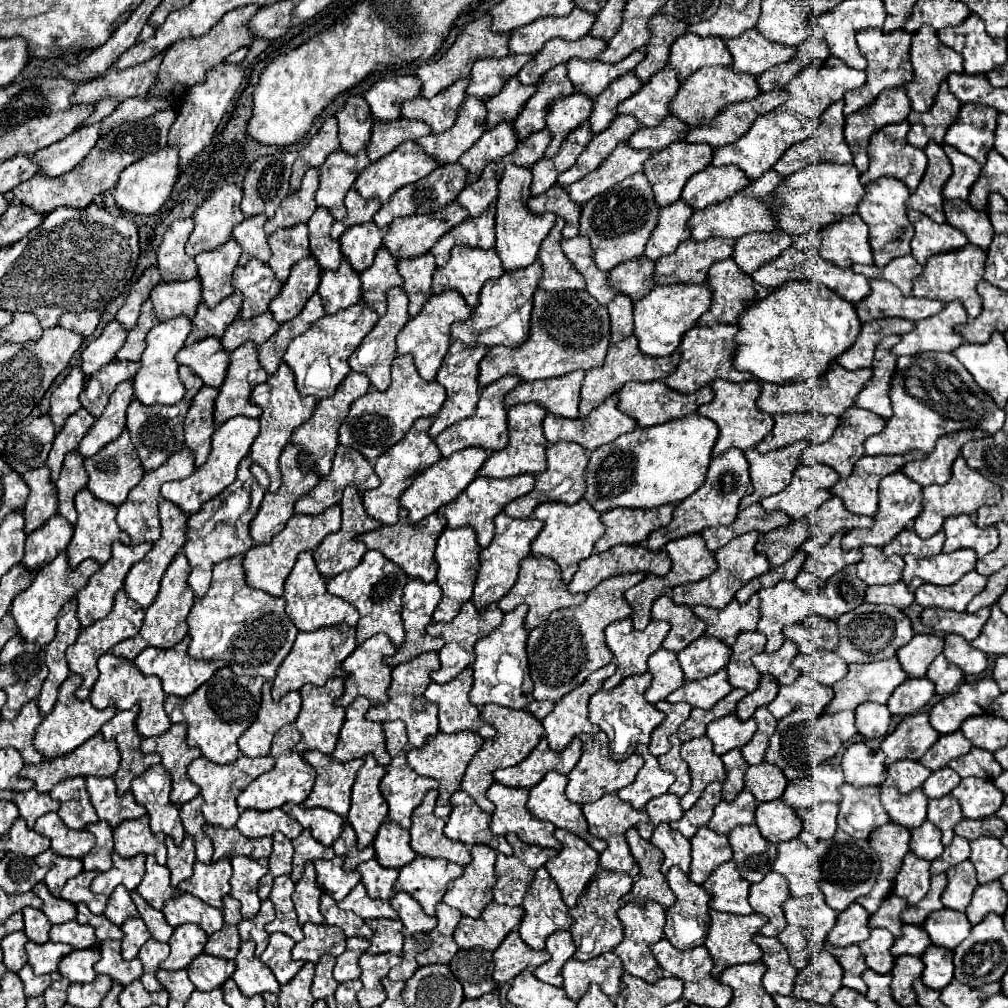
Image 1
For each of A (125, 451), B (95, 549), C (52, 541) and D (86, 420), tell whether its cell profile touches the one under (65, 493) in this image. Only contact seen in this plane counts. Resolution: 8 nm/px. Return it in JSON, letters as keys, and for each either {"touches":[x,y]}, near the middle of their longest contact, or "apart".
{"A":{"touches":[86,472]},"B":{"touches":[74,505]},"C":{"touches":[65,519]},"D":{"touches":[62,463]}}

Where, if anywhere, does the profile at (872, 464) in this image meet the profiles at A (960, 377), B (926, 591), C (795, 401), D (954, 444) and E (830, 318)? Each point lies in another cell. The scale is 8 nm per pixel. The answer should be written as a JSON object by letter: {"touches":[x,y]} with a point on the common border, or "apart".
{"A":{"touches":[896,453]},"B":"apart","C":"apart","D":{"touches":[913,460]},"E":"apart"}

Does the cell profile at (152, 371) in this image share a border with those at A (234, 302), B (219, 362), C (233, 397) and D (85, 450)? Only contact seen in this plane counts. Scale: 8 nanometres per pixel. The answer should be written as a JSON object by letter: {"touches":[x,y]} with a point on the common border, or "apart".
{"A":{"touches":[188,333]},"B":{"touches":[175,356]},"C":"apart","D":{"touches":[133,390]}}

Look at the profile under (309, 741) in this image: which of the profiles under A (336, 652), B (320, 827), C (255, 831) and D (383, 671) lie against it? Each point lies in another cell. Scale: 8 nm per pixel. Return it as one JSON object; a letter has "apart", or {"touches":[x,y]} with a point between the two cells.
{"A":{"touches":[323,684]},"B":"apart","C":"apart","D":{"touches":[342,693]}}

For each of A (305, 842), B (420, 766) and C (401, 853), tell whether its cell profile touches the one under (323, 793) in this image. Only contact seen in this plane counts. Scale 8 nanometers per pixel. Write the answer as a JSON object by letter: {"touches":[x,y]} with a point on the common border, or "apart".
{"A":"apart","B":"apart","C":"apart"}

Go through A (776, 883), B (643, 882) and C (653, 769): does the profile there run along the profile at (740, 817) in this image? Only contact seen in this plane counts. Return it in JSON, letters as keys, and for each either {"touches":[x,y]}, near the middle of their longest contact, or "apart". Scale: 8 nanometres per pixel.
{"A":"apart","B":"apart","C":"apart"}

